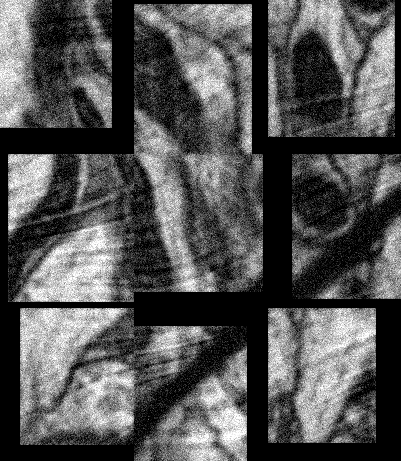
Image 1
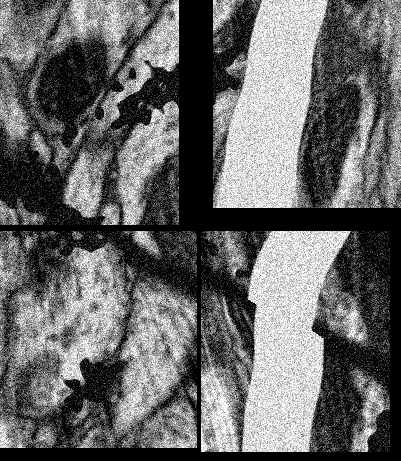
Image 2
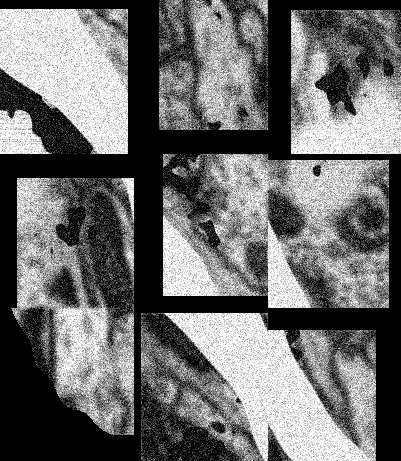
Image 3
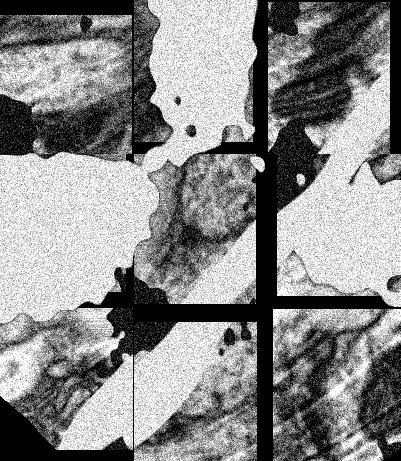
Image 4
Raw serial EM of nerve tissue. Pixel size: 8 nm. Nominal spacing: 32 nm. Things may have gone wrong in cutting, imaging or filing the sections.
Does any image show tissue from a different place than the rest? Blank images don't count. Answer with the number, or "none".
none

